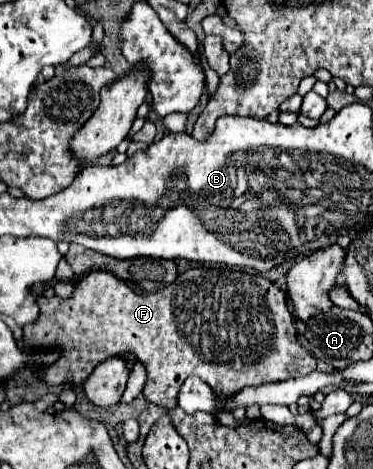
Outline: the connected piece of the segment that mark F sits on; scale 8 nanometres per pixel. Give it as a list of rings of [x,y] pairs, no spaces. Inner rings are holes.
[[[190,268],[182,272],[174,280],[174,284],[168,284],[158,292],[134,292],[118,276],[92,270],[76,284],[70,300],[60,300],[56,296],[48,300],[42,296],[38,298],[38,306],[40,316],[34,324],[28,324],[24,328],[22,344],[32,352],[58,350],[60,358],[54,364],[36,368],[38,378],[48,386],[68,382],[82,384],[102,360],[132,352],[136,360],[142,362],[148,370],[148,380],[144,386],[146,400],[164,408],[174,408],[176,394],[188,376],[198,376],[214,390],[228,396],[244,386],[280,382],[306,376],[316,370],[316,358],[298,344],[292,324],[294,316],[286,308],[286,292],[270,280],[246,272]]]

